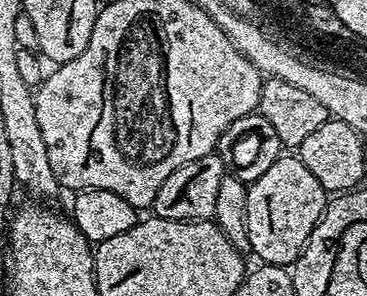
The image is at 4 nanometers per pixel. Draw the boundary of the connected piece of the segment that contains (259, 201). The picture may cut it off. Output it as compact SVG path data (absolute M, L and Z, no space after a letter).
M282 157L262 173L248 188L248 200L246 201L246 221L250 233L251 254L260 258L261 264L269 267L287 268L295 263L302 253L310 233L318 225L318 221L324 215L324 209L330 202L324 187L319 183L318 177L314 177L310 169L298 157Z

